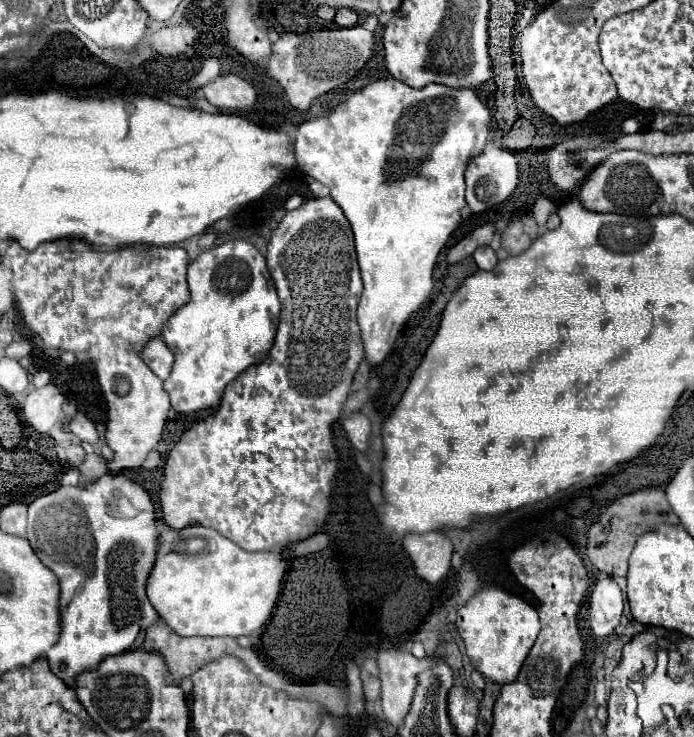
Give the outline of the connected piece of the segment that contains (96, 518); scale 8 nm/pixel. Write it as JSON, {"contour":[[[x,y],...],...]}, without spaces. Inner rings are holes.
{"contour":[[[107,472],[85,486],[61,486],[51,494],[39,496],[29,504],[27,538],[39,560],[55,572],[61,584],[61,640],[47,652],[47,662],[55,676],[73,688],[75,676],[97,668],[103,658],[131,650],[133,640],[135,648],[137,644],[139,648],[143,646],[145,630],[159,620],[159,614],[155,614],[145,594],[147,576],[157,556],[159,530],[153,500],[139,484],[131,482],[125,474]]]}

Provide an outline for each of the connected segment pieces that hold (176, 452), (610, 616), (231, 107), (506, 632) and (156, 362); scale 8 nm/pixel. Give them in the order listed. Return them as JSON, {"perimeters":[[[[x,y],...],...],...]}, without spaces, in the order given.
{"perimeters":[[[[327,196],[327,198],[311,198],[305,200],[297,210],[291,210],[283,216],[279,226],[271,232],[269,246],[267,246],[267,266],[271,272],[271,278],[277,286],[279,302],[281,302],[281,318],[279,318],[279,330],[275,336],[275,344],[267,356],[265,362],[259,366],[247,368],[243,374],[239,374],[227,388],[221,400],[221,406],[217,408],[215,414],[207,416],[205,420],[195,422],[175,444],[175,448],[169,452],[167,462],[165,462],[165,480],[161,482],[161,510],[163,510],[163,520],[167,526],[181,530],[189,524],[199,524],[205,528],[217,530],[221,536],[231,538],[239,546],[247,548],[249,552],[261,552],[261,550],[273,550],[281,548],[289,542],[299,542],[315,534],[331,508],[331,492],[335,486],[335,476],[337,476],[337,452],[333,450],[333,438],[331,438],[331,426],[339,418],[339,412],[343,410],[343,400],[349,396],[349,388],[355,376],[357,366],[363,360],[363,342],[359,334],[359,324],[355,318],[357,310],[357,300],[363,290],[361,274],[359,274],[359,264],[357,264],[357,254],[355,254],[355,242],[353,242],[353,232],[349,228],[349,222],[341,208]]],[[[613,578],[597,580],[591,602],[589,602],[589,622],[595,636],[603,638],[615,632],[623,614],[623,596]]],[[[235,74],[219,76],[203,88],[203,94],[213,106],[229,112],[251,112],[257,102],[253,86]]],[[[485,586],[477,592],[465,608],[459,610],[455,624],[465,642],[465,652],[471,664],[495,684],[515,682],[519,668],[539,634],[536,608],[517,596],[499,590],[497,586]]],[[[159,336],[151,338],[141,352],[143,362],[151,368],[151,372],[155,376],[159,376],[161,380],[167,380],[171,366],[173,366],[173,352],[163,344],[163,340]]]]}

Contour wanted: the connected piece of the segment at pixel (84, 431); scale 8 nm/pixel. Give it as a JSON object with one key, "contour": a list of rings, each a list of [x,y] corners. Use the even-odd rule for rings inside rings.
{"contour":[[[75,412],[75,416],[71,418],[69,422],[69,430],[79,438],[79,440],[85,440],[85,442],[97,442],[99,440],[99,434],[93,426],[93,422],[89,422],[89,418],[83,414],[83,412]]]}

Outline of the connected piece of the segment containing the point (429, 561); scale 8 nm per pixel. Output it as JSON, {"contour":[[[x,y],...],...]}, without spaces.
{"contour":[[[443,532],[411,534],[411,536],[405,536],[401,542],[407,554],[411,556],[411,560],[415,562],[417,576],[435,584],[447,574],[453,546]]]}

